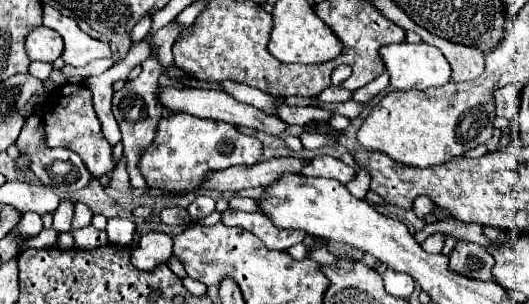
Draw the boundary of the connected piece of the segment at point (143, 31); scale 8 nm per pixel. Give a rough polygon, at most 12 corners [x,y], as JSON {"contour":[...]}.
{"contour":[[149,18],[137,22],[131,30],[131,42],[139,42],[147,36]]}

